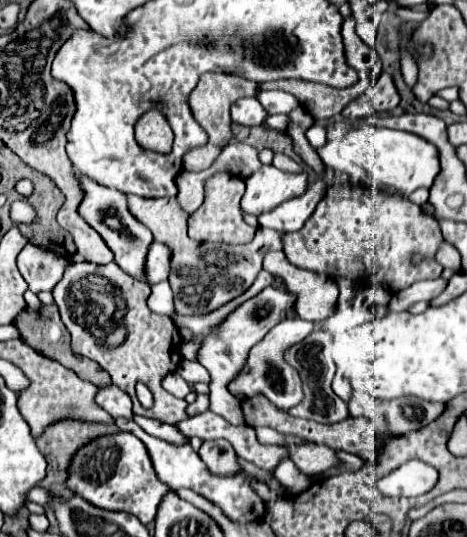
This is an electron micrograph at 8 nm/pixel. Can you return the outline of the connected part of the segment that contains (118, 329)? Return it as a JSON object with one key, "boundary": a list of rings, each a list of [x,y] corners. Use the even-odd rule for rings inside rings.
{"boundary":[[[113,261],[107,265],[73,263],[67,267],[61,283],[57,283],[57,287],[53,289],[53,299],[59,307],[61,319],[71,333],[73,351],[77,355],[83,355],[83,357],[95,361],[101,369],[105,369],[111,375],[111,381],[131,397],[135,414],[141,417],[159,419],[163,423],[179,423],[179,421],[185,421],[189,417],[187,415],[187,401],[165,393],[161,387],[161,379],[168,373],[175,371],[179,361],[181,361],[181,353],[179,353],[181,335],[169,317],[157,315],[147,307],[149,295],[151,295],[151,287],[147,281],[139,281],[135,277],[129,277]],[[137,383],[143,383],[149,387],[149,391],[153,393],[153,407],[145,409],[139,403],[139,399],[135,395]]]}

